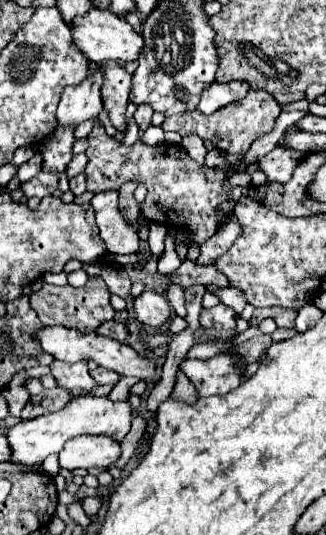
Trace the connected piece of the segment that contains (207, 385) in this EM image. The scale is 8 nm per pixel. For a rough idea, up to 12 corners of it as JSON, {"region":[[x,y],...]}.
{"region":[[231,356],[183,360],[199,396],[229,394],[241,384]]}

